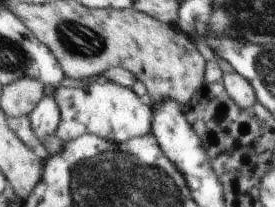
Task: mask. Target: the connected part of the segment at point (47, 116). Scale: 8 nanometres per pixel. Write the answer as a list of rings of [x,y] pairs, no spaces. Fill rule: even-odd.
[[[53,95],[43,96],[38,106],[28,115],[32,130],[39,141],[54,134],[62,120],[62,112]]]

